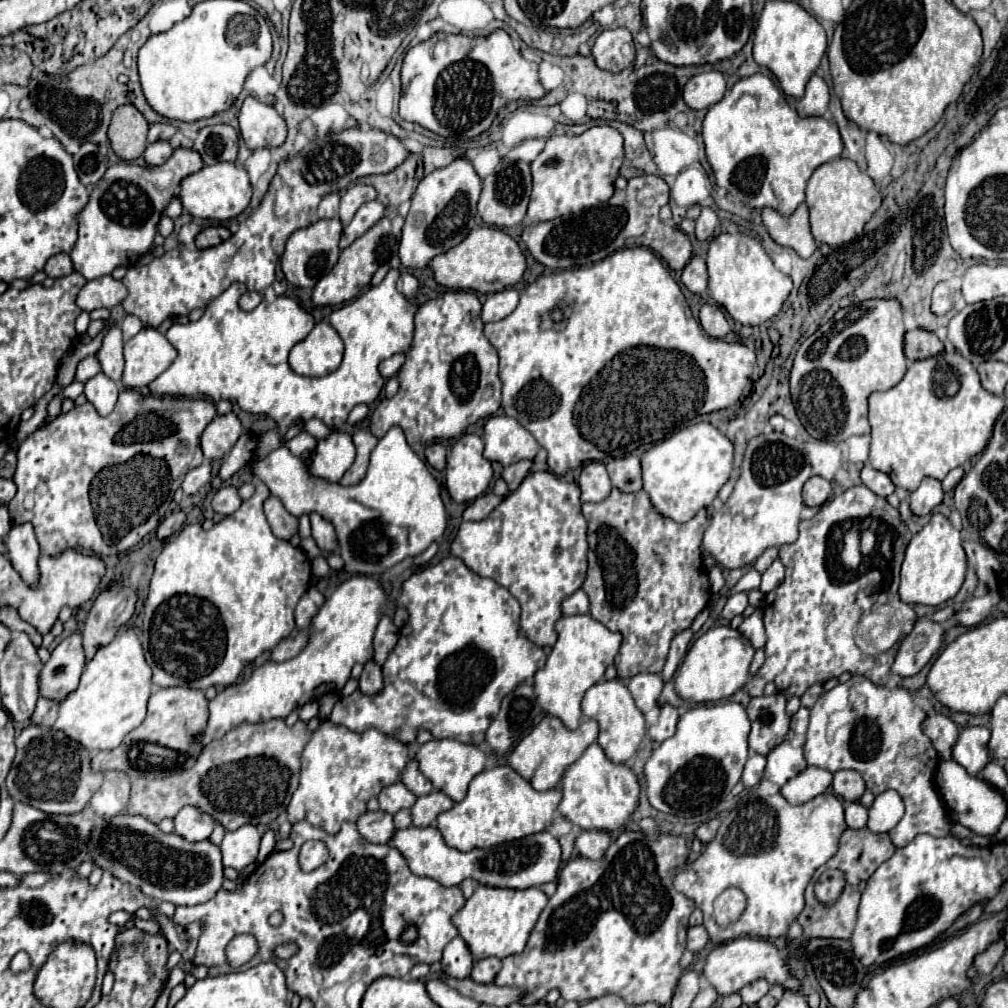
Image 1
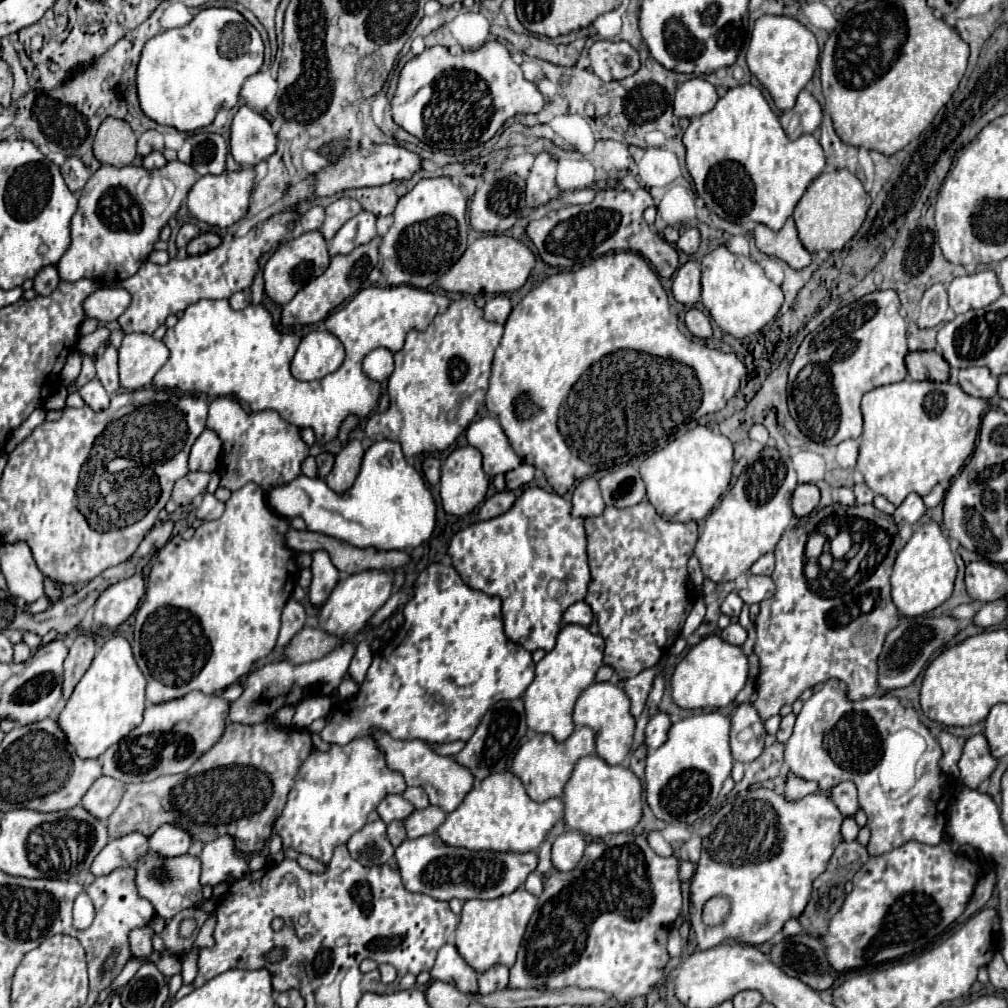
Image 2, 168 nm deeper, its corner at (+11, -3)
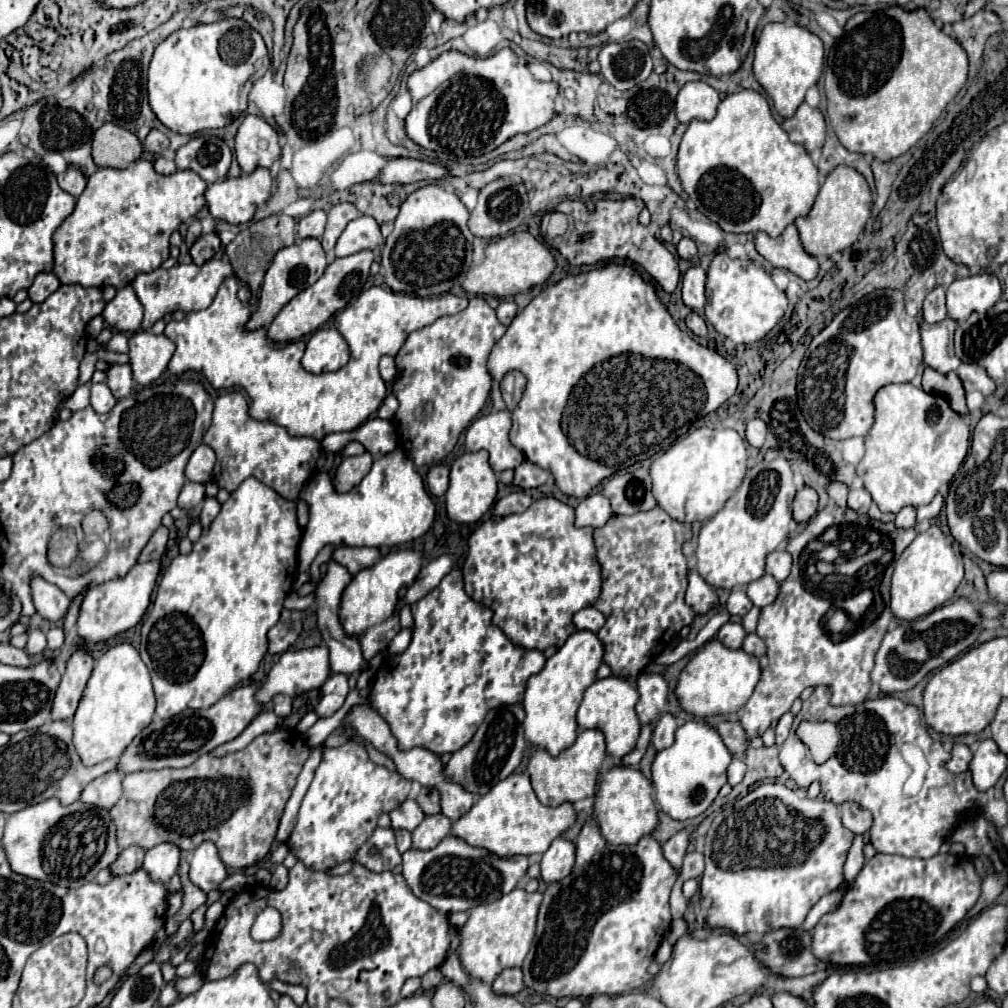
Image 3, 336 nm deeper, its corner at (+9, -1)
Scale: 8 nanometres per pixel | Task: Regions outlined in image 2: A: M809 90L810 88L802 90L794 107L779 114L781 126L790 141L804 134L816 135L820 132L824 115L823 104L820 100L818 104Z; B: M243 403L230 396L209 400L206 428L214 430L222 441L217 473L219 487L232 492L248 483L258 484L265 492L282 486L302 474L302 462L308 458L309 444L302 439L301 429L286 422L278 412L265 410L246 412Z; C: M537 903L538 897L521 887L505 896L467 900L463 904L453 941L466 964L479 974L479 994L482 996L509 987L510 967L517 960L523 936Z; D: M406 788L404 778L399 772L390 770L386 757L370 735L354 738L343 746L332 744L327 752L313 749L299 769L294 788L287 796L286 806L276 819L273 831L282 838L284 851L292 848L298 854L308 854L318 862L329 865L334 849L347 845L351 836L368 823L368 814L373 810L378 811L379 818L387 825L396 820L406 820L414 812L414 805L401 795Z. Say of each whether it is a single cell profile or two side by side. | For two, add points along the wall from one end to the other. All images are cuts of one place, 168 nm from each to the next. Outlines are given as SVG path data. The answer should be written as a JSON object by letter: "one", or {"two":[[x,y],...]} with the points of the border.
{"A":"one","B":"one","C":{"two":[[509,967],[497,964],[479,974]]},"D":{"two":[[400,794],[389,794],[377,806],[377,809]]}}

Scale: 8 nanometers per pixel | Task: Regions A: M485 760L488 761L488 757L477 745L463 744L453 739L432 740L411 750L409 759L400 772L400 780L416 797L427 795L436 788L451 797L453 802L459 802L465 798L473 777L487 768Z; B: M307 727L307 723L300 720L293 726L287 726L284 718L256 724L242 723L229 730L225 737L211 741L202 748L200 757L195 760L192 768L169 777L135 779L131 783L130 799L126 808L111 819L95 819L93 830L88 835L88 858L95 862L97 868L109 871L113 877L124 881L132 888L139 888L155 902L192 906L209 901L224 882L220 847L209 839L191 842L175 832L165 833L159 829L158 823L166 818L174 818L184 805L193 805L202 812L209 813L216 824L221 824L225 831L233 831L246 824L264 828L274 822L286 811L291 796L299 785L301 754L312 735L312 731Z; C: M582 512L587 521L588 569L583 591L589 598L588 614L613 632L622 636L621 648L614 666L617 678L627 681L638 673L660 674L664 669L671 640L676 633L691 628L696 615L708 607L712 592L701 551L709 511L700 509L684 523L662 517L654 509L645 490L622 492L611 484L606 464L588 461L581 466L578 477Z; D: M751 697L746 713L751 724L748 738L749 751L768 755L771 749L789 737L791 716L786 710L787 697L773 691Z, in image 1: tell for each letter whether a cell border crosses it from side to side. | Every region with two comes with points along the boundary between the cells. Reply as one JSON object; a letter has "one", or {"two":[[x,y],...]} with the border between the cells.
{"A":{"two":[[414,750],[420,772],[434,787]]},"B":{"two":[[124,809],[129,813],[141,814],[157,824]]},"C":{"two":[[612,486],[608,495],[603,499],[595,502],[582,502]]},"D":"one"}

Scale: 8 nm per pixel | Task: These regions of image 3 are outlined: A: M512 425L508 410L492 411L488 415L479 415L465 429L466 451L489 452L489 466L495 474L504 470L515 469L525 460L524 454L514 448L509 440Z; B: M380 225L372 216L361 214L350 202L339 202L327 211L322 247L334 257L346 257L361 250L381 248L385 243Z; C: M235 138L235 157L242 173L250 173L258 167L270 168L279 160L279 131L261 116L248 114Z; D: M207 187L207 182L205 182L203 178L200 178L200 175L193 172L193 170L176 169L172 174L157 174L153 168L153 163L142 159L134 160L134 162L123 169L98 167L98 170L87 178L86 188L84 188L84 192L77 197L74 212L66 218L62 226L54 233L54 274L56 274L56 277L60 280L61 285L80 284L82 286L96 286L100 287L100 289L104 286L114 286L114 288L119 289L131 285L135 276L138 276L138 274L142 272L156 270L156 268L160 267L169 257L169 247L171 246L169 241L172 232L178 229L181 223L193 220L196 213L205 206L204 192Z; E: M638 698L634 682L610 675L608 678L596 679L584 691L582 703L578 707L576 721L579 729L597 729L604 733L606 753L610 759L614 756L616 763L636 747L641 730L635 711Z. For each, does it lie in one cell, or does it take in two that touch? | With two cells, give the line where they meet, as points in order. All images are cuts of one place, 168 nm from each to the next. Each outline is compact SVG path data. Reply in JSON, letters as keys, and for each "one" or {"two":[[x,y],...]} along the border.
{"A":"one","B":{"two":[[361,214],[354,217],[345,226],[331,249],[332,251]]},"C":"one","D":"one","E":"one"}

